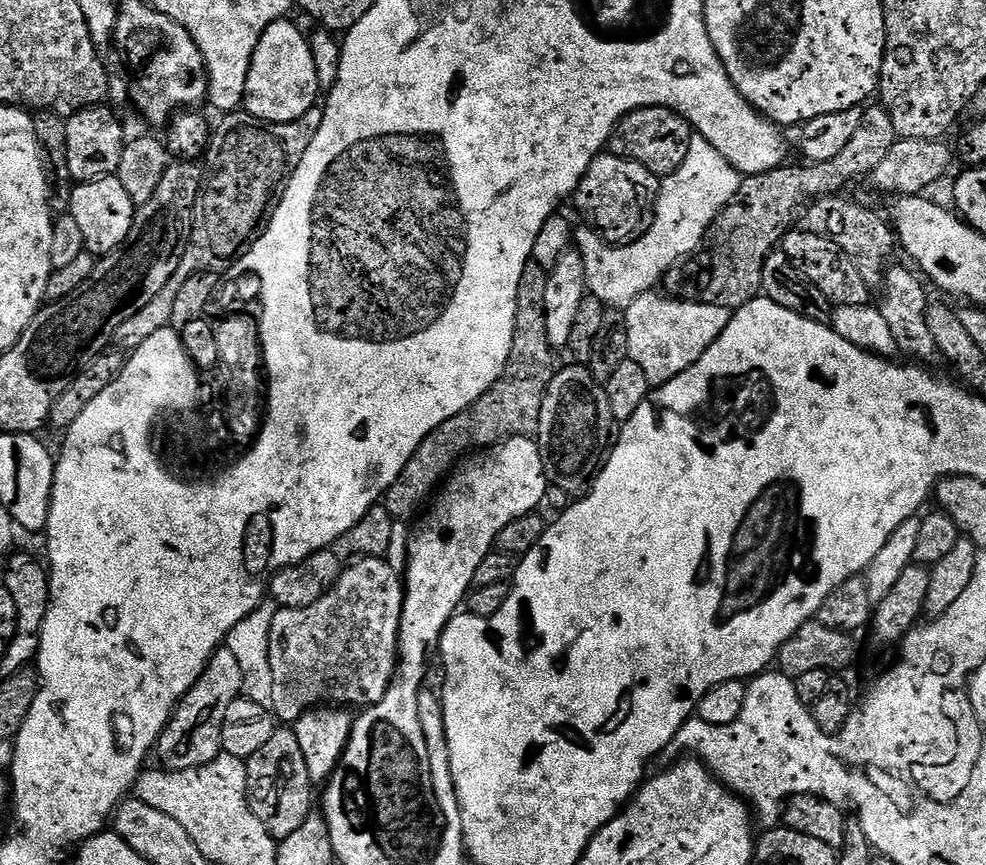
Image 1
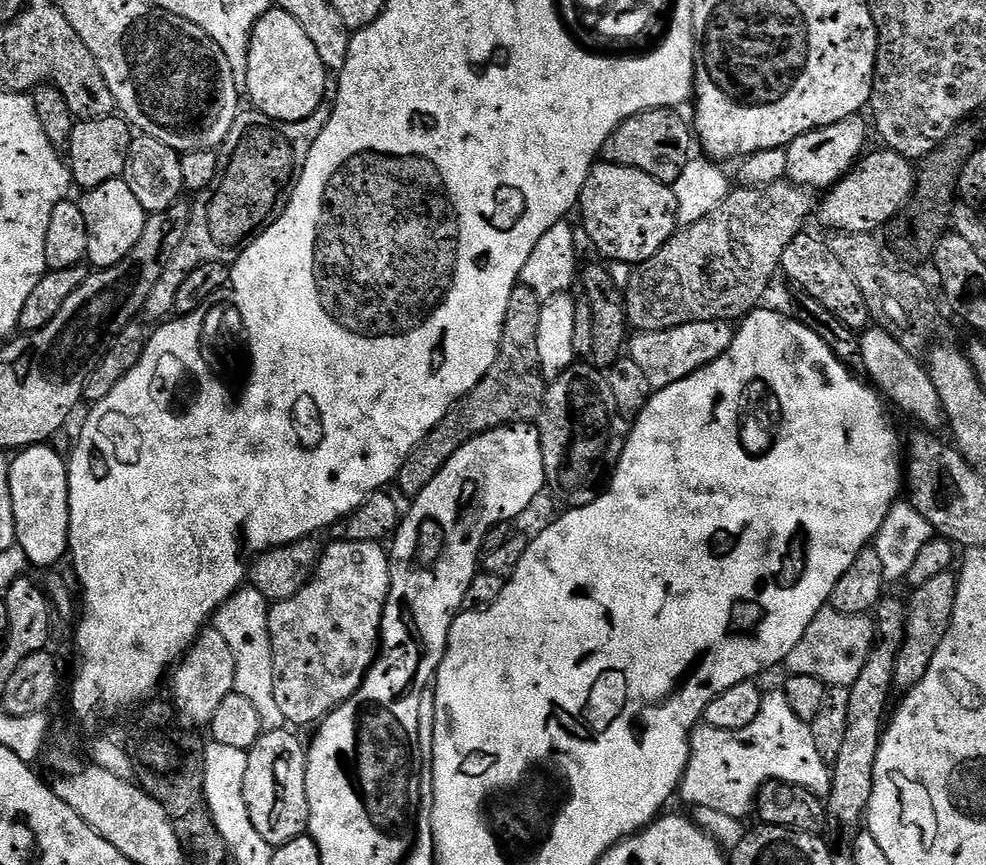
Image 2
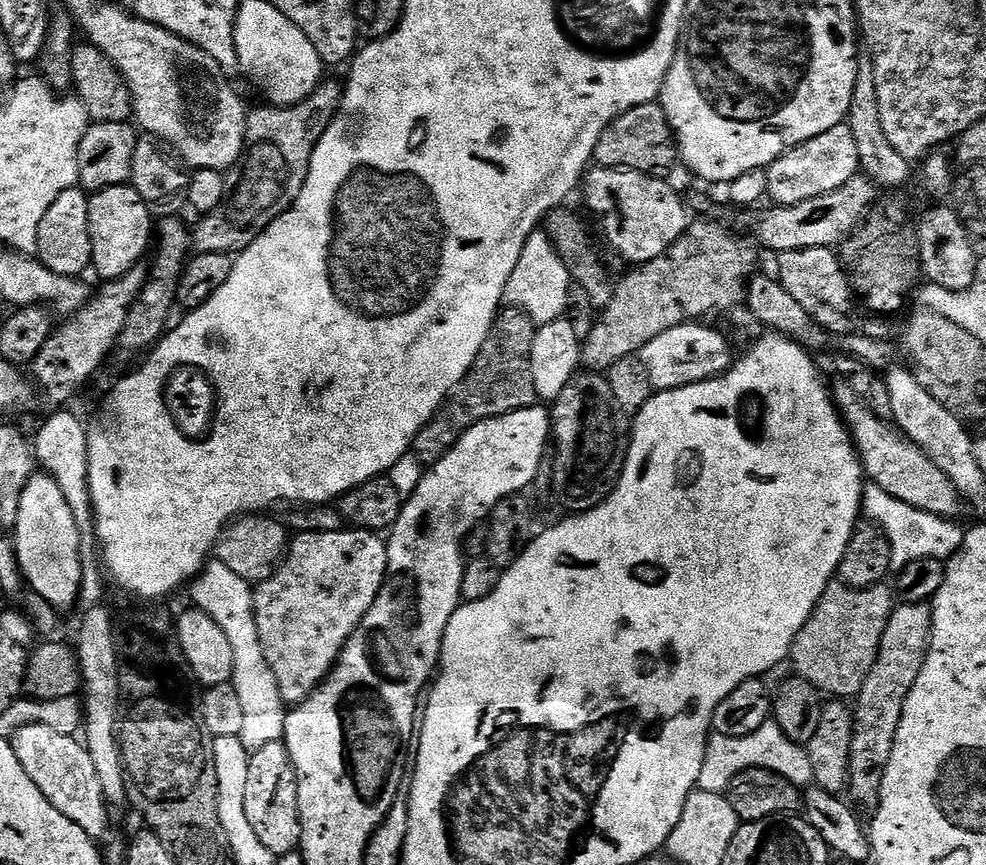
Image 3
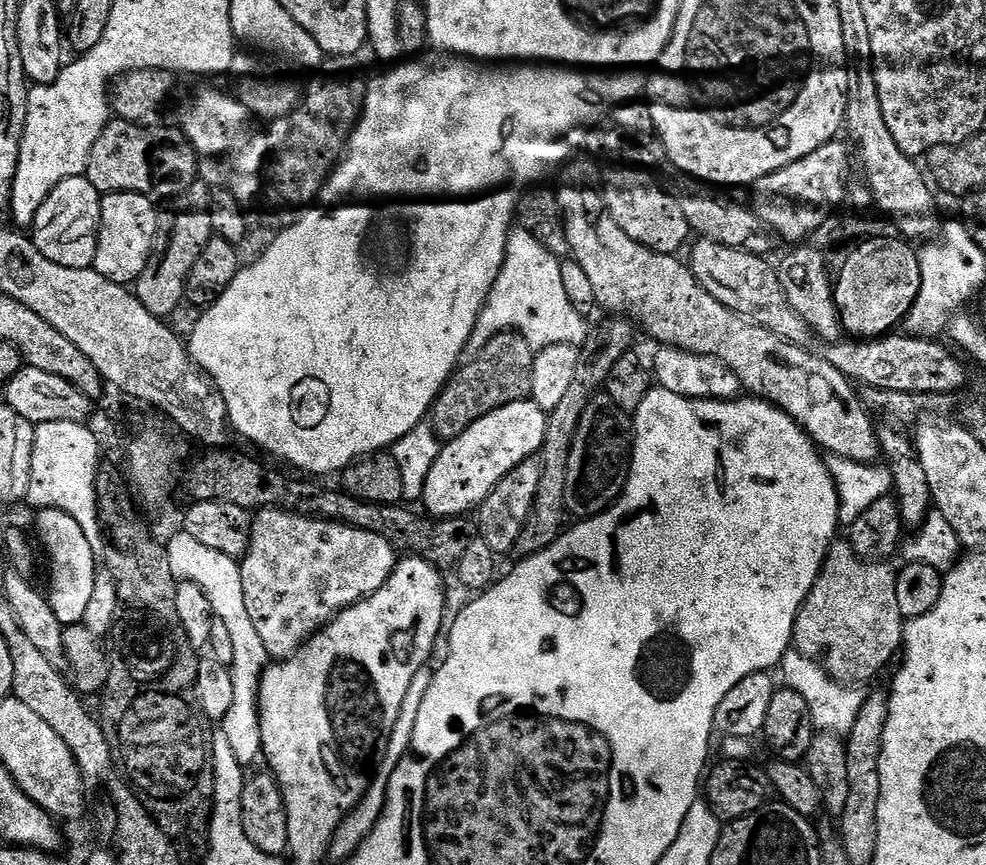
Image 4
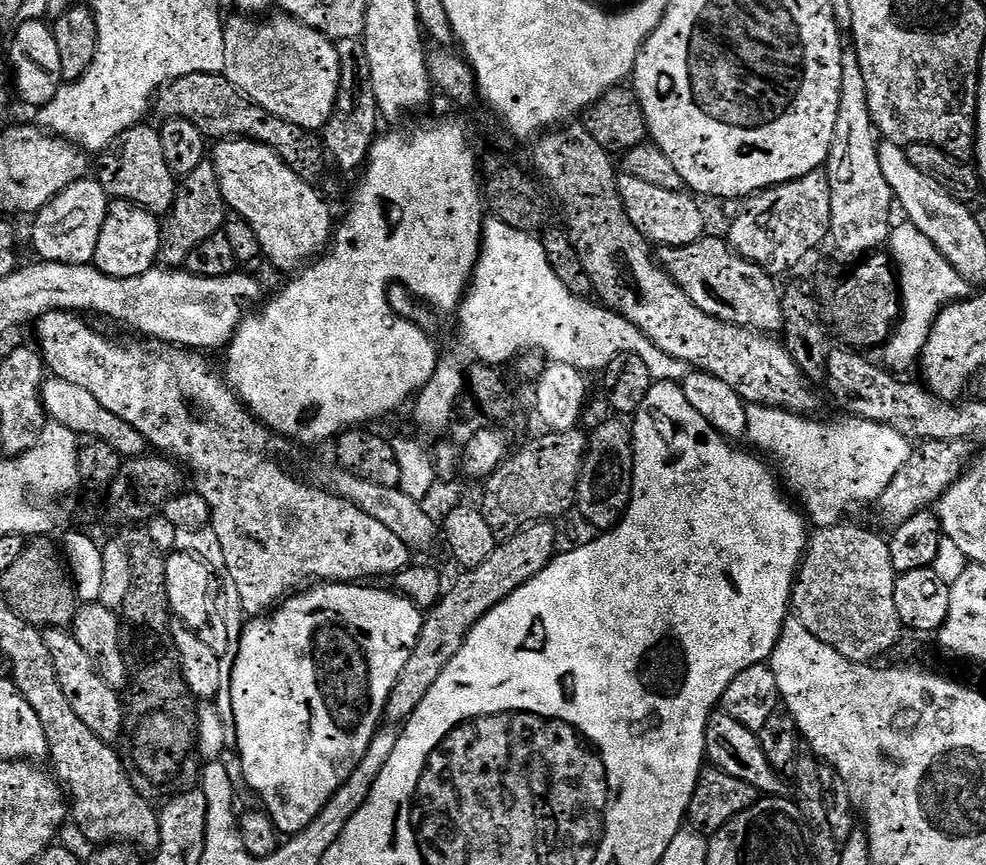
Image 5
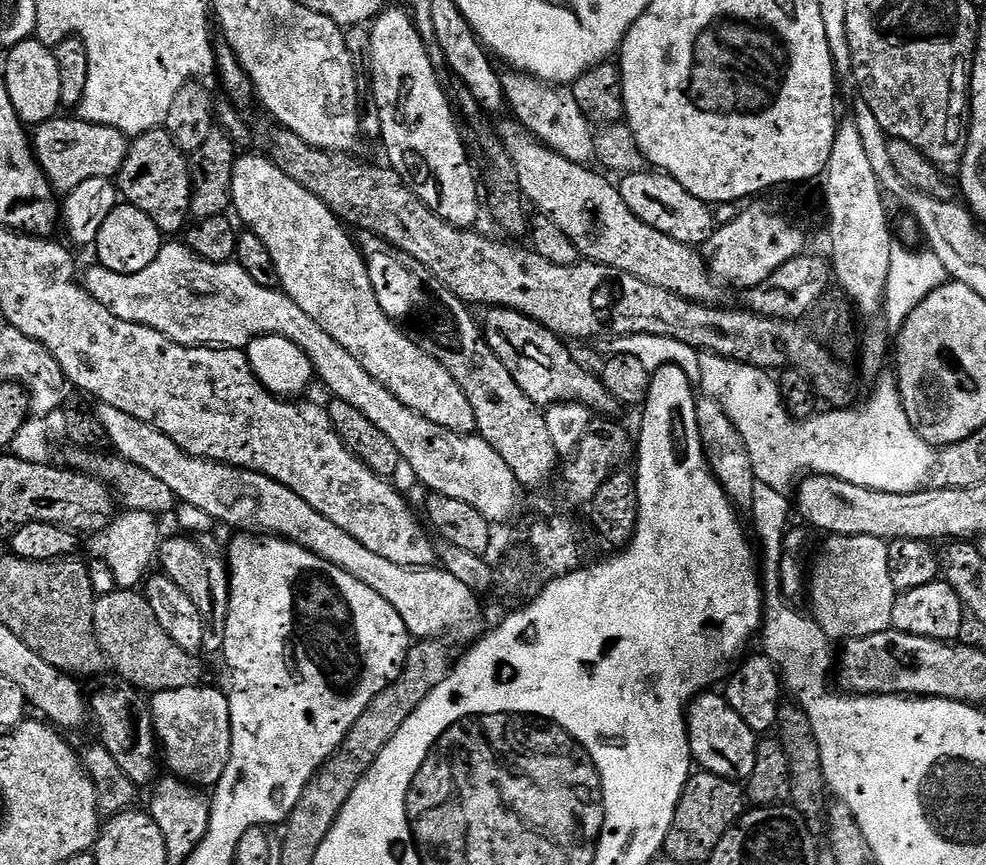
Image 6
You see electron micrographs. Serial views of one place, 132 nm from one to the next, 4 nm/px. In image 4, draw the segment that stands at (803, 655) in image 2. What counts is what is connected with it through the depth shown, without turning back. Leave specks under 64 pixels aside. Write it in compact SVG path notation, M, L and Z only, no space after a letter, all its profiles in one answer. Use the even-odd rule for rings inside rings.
M833 543L820 577L796 616L792 631L795 651L815 660L839 684L864 686L901 651L906 621L898 610L897 569L892 566L861 560L847 543Z

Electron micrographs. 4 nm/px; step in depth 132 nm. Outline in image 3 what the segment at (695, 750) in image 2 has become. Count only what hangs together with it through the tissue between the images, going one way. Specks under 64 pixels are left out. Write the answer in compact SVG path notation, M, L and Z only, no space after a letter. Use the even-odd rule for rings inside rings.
M769 722L758 726L754 734L746 734L742 738L713 735L708 745L708 753L704 756L698 787L707 792L727 793L732 779L747 768L765 768L797 786L808 786L813 783L807 751L801 745L785 739L782 730L774 722Z

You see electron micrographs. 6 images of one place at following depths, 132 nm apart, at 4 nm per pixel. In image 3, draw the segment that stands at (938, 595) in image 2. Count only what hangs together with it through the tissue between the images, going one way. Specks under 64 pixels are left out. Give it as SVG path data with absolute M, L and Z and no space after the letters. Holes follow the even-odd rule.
M897 603L890 614L890 622L886 622L886 630L882 634L882 642L878 646L878 658L874 658L874 666L870 666L870 674L866 674L866 682L862 682L862 690L854 697L852 722L854 734L850 742L850 766L848 767L847 795L853 805L875 809L880 802L880 783L886 774L886 766L890 762L890 754L894 750L894 738L898 734L898 722L902 722L902 710L906 706L906 698L918 682L918 674L926 662L928 643L932 641L932 606L927 604Z

